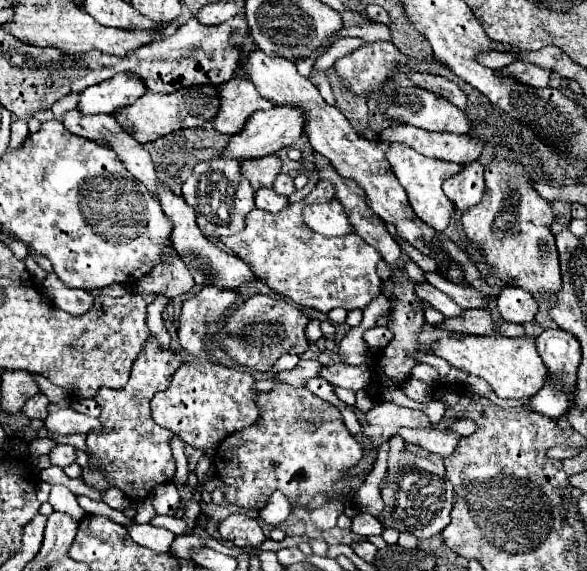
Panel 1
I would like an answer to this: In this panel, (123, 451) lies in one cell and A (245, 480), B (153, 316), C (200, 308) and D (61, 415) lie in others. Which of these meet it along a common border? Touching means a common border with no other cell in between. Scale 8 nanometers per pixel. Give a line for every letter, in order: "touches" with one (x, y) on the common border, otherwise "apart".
A: apart
B: touches (157, 343)
C: touches (161, 390)
D: touches (99, 430)

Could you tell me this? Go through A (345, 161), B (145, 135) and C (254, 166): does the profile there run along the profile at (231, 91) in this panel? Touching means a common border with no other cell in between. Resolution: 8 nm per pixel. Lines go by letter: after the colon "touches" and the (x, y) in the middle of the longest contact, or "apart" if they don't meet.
A: touches (255, 88)
B: touches (219, 103)
C: apart

